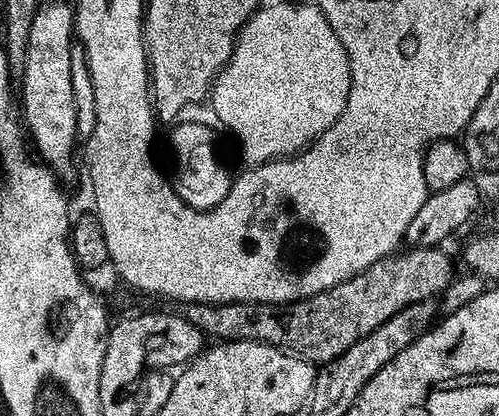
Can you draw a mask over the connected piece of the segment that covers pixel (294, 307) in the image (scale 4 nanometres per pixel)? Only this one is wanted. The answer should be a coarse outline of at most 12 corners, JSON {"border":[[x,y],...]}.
{"border":[[405,248],[289,305],[184,305],[220,343],[261,341],[319,367],[454,278]]}

